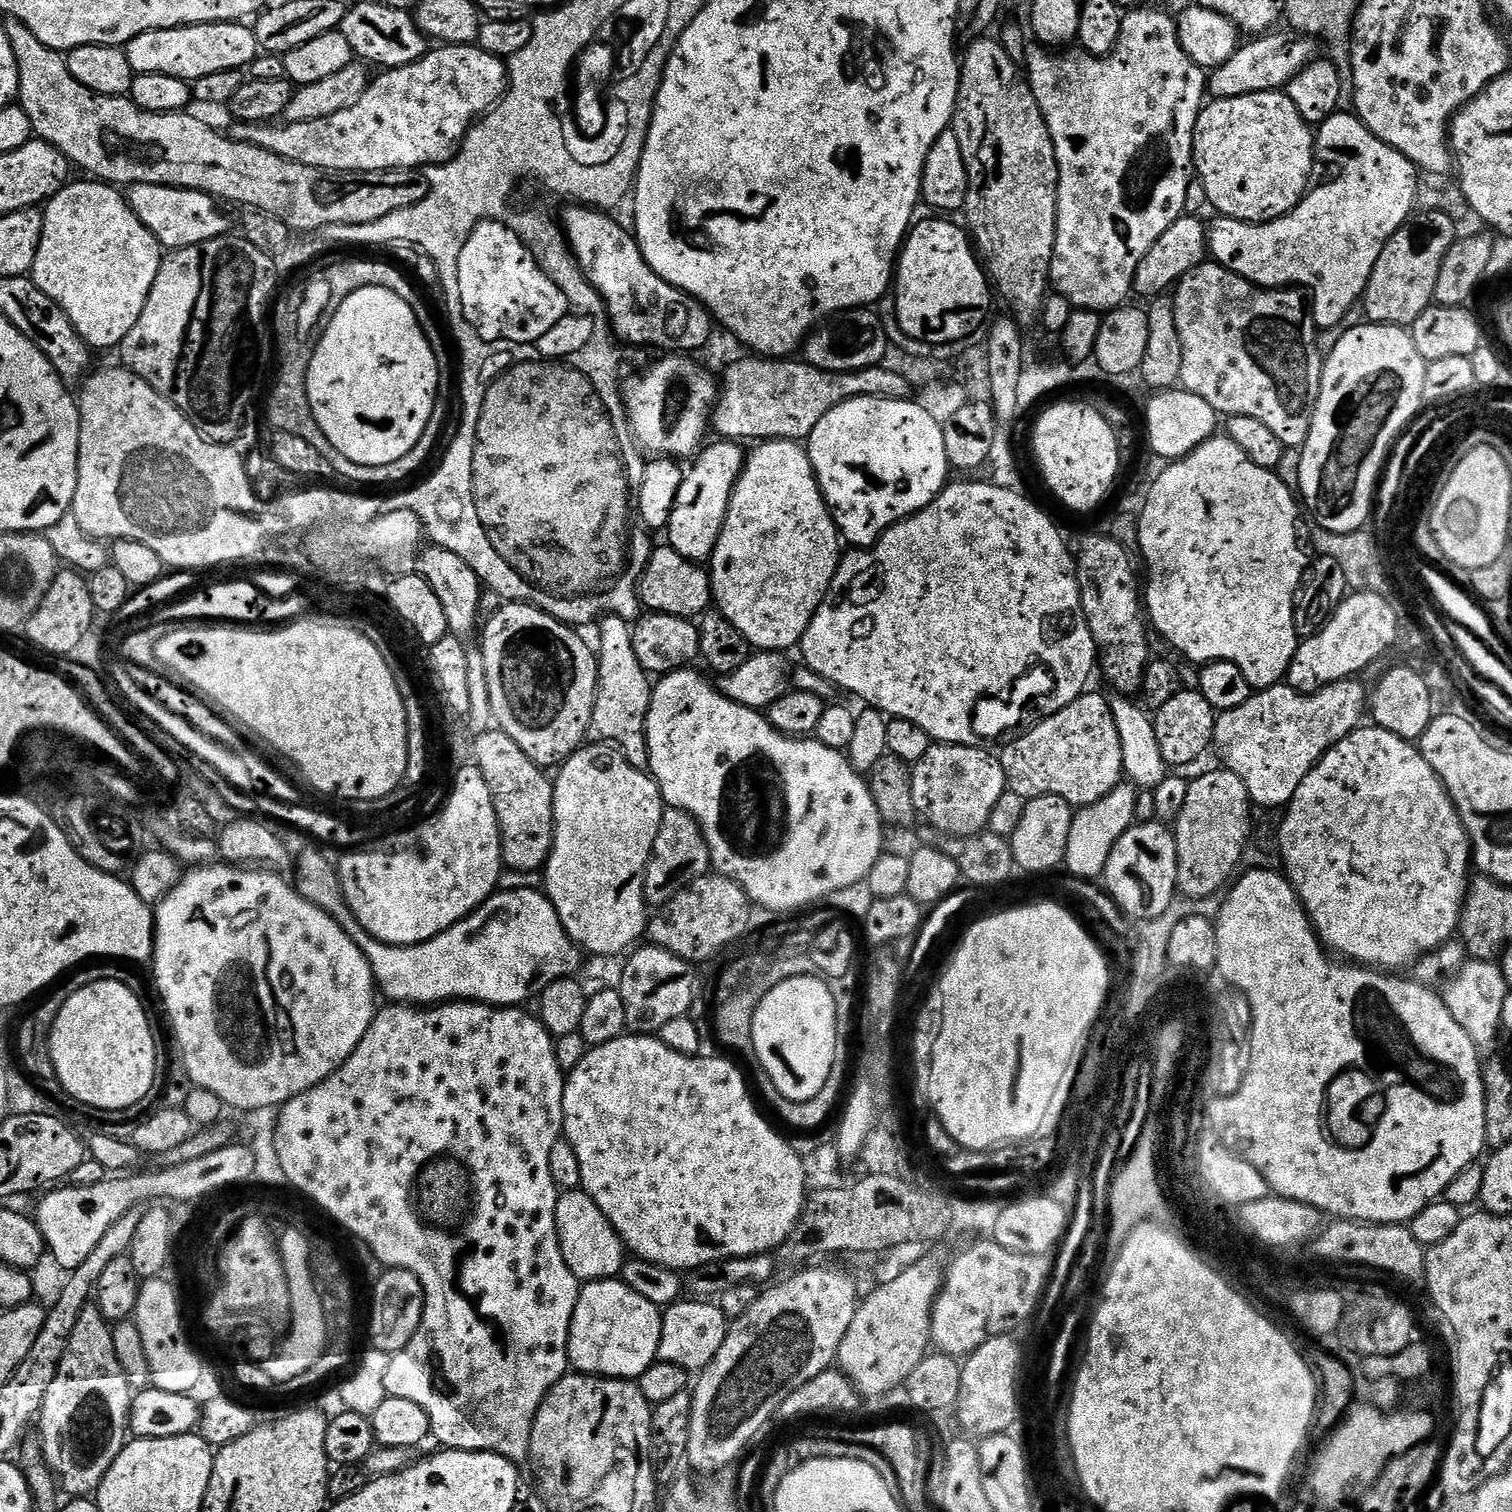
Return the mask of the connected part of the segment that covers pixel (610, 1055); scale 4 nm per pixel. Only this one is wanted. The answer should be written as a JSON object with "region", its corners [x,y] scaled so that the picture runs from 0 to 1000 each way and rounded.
{"region":[[[413,684],[406,687],[406,689],[390,692],[388,700],[385,700],[385,702],[382,702],[382,705],[380,705],[380,708],[375,710],[372,734],[372,753],[376,754],[377,758],[380,758],[380,763],[382,763],[382,769],[385,773],[384,786],[390,792],[393,792],[396,800],[401,803],[401,806],[413,821],[415,827],[424,833],[429,833],[445,840],[457,840],[476,833],[511,829],[517,821],[521,820],[521,817],[524,815],[530,803],[532,793],[536,788],[532,773],[532,765],[530,763],[528,765],[508,744],[507,739],[500,733],[500,730],[495,723],[495,717],[492,715],[491,710],[481,701],[476,701],[475,699],[468,697],[448,697],[448,694],[443,694],[443,692],[440,692],[431,684]]]}

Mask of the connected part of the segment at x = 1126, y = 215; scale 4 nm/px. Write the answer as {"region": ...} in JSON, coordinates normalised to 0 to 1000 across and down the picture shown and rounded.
{"region":[[[761,4],[751,5],[743,8],[743,14],[738,32],[733,37],[722,37],[720,34],[704,33],[696,36],[694,32],[685,28],[679,32],[679,52],[687,70],[690,76],[692,83],[694,86],[694,91],[697,94],[697,102],[700,107],[700,144],[698,145],[698,159],[697,160],[697,171],[694,188],[698,195],[705,197],[709,200],[710,204],[718,206],[732,208],[743,202],[745,196],[749,195],[749,187],[753,179],[753,173],[758,171],[761,163],[774,152],[774,149],[784,142],[784,126],[787,126],[787,120],[790,118],[788,100],[790,99],[790,83],[792,81],[792,75],[798,68],[798,48],[794,45],[786,36],[782,33],[780,28],[778,14],[775,11],[767,8]]]}

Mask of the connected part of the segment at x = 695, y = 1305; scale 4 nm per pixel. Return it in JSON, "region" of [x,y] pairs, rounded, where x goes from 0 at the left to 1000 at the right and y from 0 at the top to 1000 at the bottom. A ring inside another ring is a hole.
{"region":[[[452,858],[441,863],[438,870],[439,874],[435,890],[436,899],[446,903],[451,903],[456,909],[465,907],[467,903],[470,903],[470,901],[472,901],[472,896],[478,893],[478,888],[480,888],[481,884],[483,873],[478,866],[473,862],[466,861],[463,858]]]}

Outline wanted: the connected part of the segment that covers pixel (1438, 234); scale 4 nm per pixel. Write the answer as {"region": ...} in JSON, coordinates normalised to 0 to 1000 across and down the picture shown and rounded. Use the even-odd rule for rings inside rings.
{"region":[[[942,140],[932,145],[917,160],[911,173],[905,185],[905,191],[901,196],[901,204],[909,214],[933,216],[948,200],[951,187],[951,179],[964,158],[964,146],[953,140]]]}

